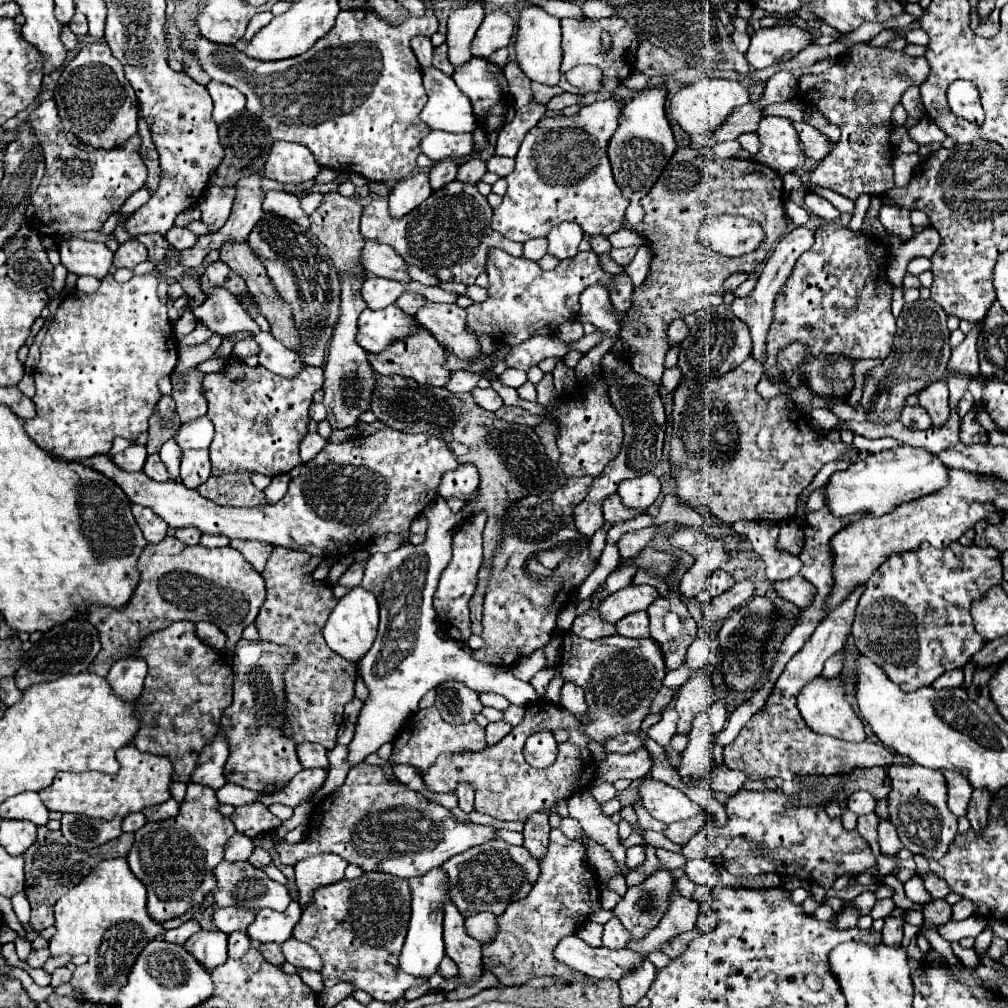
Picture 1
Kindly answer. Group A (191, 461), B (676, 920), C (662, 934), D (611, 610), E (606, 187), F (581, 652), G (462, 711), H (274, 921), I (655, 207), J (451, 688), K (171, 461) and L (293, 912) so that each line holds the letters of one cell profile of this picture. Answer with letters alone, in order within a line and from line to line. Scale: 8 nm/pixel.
A
B C
D
E
F
G J
H L
I
K

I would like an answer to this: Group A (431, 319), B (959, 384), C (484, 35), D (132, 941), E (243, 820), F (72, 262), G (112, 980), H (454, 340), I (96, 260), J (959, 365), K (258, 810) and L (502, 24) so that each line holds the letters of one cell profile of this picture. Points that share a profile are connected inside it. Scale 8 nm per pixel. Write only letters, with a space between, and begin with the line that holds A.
A H
B
C L
D G
E K
F I
J

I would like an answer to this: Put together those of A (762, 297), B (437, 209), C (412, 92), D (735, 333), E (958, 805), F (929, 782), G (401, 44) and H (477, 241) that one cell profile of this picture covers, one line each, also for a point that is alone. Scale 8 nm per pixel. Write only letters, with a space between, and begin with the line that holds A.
A
B H
C G
D
E
F

